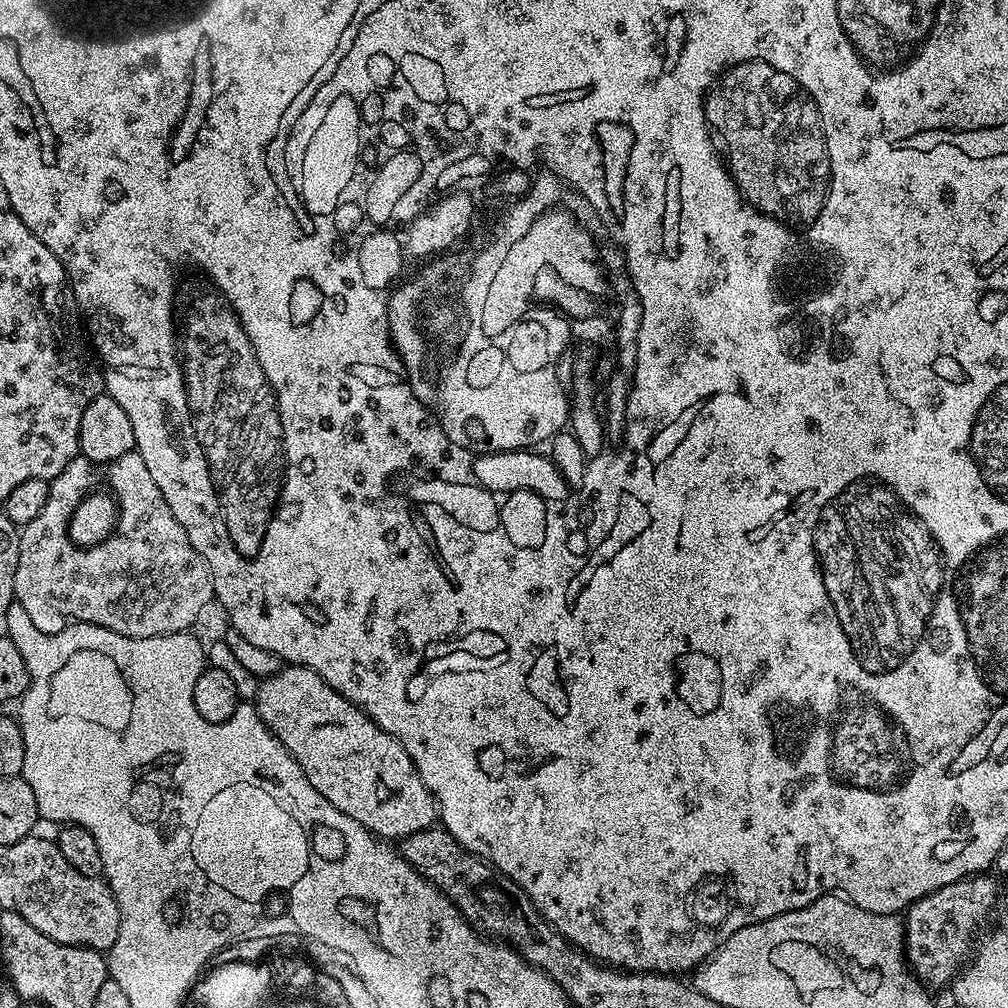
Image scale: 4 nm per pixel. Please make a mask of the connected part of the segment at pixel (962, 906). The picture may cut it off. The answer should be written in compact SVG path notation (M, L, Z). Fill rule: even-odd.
M992 874L968 876L918 898L908 907L903 917L904 951L908 967L917 980L936 989L943 984L944 987L951 985L956 979L965 967L966 957L973 951L976 931L996 904L1000 888L995 879L997 877Z

